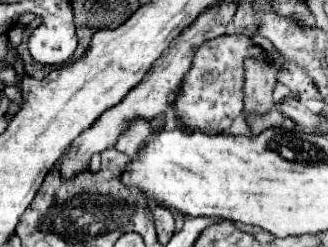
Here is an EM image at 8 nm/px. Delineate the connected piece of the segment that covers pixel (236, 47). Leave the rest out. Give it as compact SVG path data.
M244 34L234 36L218 36L212 40L206 40L194 60L192 68L182 80L180 86L180 98L176 100L176 110L182 116L182 126L190 130L200 130L208 134L226 132L236 116L242 114L242 100L244 100L244 58L256 58L256 56L268 56L278 68L278 54L270 54L258 44L254 44Z

